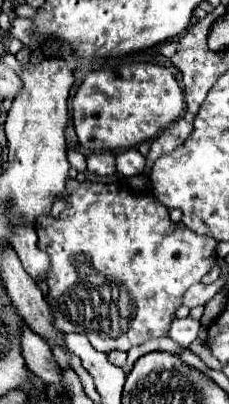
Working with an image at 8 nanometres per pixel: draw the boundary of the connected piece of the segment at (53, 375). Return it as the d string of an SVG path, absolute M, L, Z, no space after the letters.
M21 325L21 349L27 367L37 377L41 377L49 385L59 381L61 367L55 363L51 355L51 345L43 337L39 337L29 325Z

